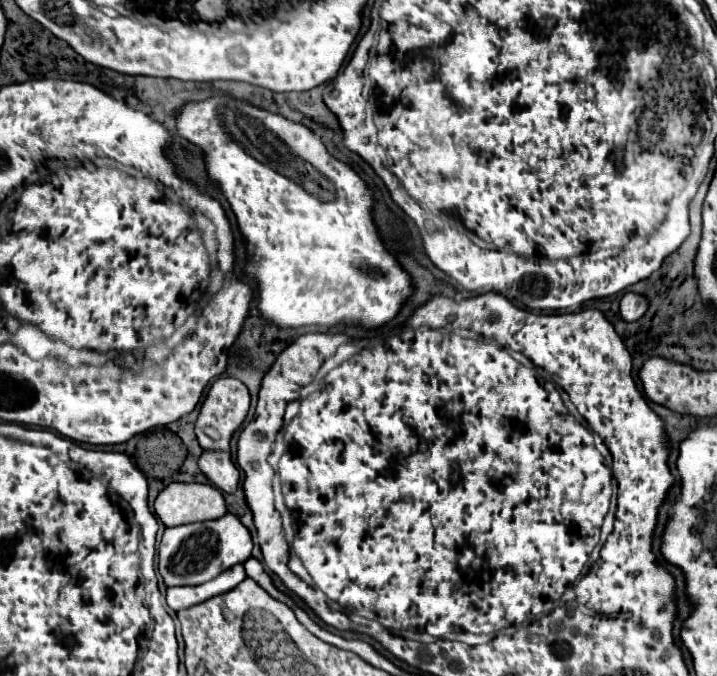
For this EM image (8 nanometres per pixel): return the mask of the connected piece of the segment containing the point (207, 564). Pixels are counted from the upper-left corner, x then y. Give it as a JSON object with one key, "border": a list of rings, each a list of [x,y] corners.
{"border":[[[229,512],[217,520],[165,528],[159,544],[159,572],[167,586],[197,586],[213,580],[223,570],[245,562],[251,556],[251,550],[253,540],[249,530]]]}

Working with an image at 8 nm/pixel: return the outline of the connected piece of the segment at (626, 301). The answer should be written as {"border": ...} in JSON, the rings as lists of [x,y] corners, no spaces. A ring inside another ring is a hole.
{"border":[[[627,292],[627,294],[621,298],[621,316],[623,316],[623,320],[627,320],[627,322],[639,320],[639,318],[647,312],[647,306],[649,306],[647,296],[635,294],[635,292]]]}

